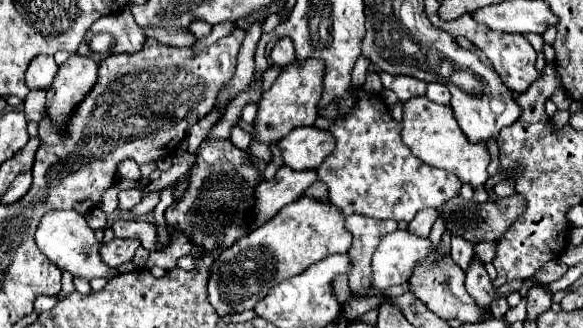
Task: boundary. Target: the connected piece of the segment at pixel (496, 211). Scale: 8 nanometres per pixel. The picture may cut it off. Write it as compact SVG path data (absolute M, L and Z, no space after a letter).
M513 194L497 202L477 202L477 200L463 200L457 196L447 204L443 204L441 212L447 218L447 230L451 230L453 236L463 236L469 242L479 244L483 240L499 240L501 234L505 234L507 228L511 228L511 224L525 212L525 198L521 194Z

